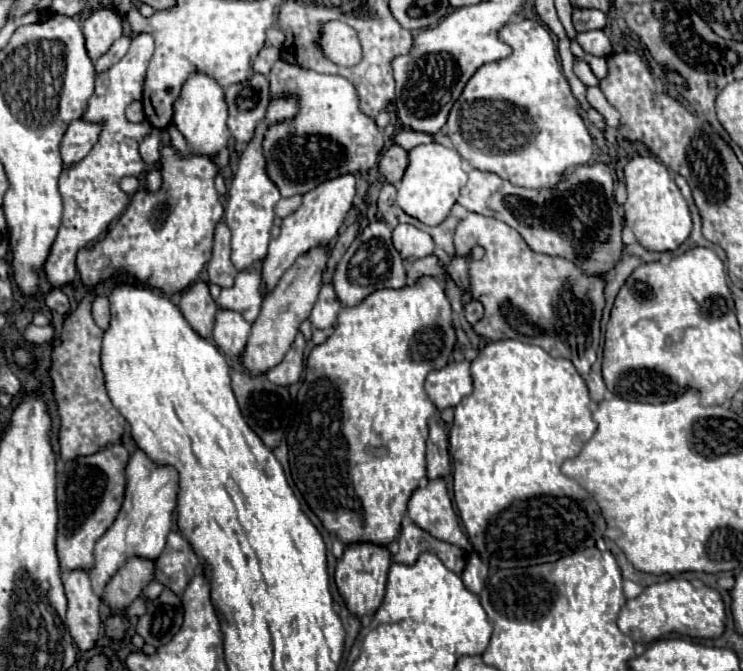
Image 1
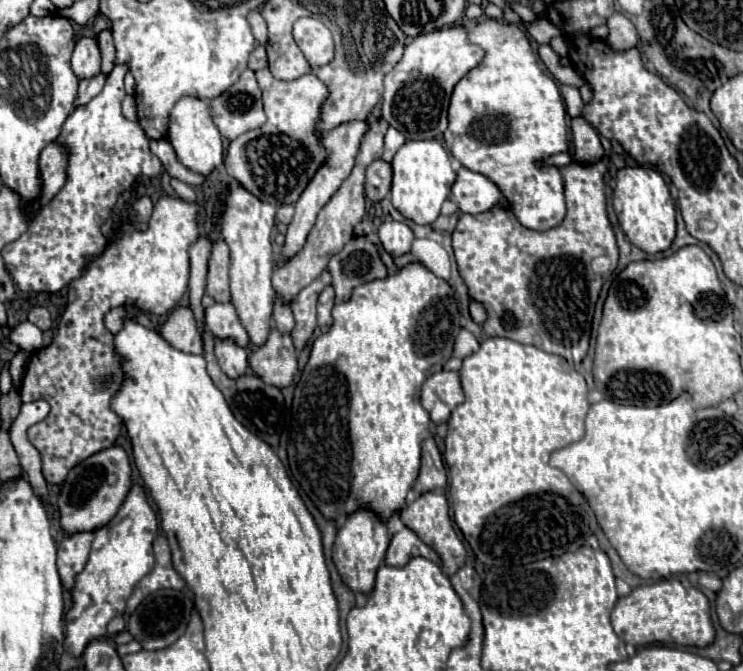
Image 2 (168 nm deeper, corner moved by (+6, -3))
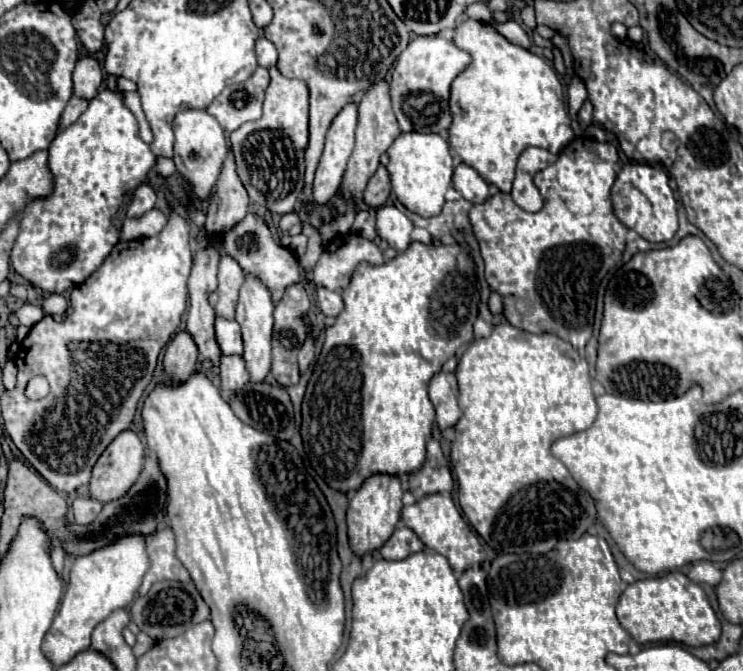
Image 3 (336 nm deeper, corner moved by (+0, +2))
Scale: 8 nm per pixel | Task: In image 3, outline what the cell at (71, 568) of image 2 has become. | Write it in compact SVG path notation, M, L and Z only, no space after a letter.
M79 495L73 499L71 507L77 523L91 523L99 515L103 503L99 503L99 499L91 499L89 495Z

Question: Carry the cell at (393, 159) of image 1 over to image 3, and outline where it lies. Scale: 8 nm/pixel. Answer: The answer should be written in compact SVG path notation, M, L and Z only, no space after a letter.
M379 165L379 169L373 173L373 177L369 179L367 183L367 189L363 191L363 201L369 205L369 207L381 207L387 197L391 193L391 183L389 183L389 173L383 165Z

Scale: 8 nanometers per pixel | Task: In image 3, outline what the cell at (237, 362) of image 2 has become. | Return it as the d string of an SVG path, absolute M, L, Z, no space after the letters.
M221 357L221 365L219 365L219 377L221 377L221 397L231 403L233 395L237 395L249 381L249 373L245 369L245 361L243 357Z

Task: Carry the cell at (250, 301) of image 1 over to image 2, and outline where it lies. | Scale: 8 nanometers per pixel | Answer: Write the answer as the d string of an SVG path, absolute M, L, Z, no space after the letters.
M215 302L213 306L205 308L205 324L213 336L233 338L243 348L249 344L249 334L245 332L233 302L227 302L227 304Z

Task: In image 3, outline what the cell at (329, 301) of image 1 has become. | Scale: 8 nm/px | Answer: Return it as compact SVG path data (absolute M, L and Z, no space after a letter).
M319 287L317 289L317 305L321 307L321 311L325 315L339 315L341 309L343 309L343 299L341 299L341 293L339 291L329 291L325 287Z

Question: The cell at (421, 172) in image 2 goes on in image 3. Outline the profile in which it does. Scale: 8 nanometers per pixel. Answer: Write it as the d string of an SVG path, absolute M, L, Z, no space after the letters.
M401 133L395 143L387 149L389 155L389 177L395 197L413 213L421 217L439 215L445 203L445 191L451 185L453 159L449 153L449 143L437 133Z

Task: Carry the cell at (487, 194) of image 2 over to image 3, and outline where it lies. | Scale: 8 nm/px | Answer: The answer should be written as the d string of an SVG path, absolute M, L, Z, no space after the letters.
M465 163L455 167L453 187L471 203L483 203L489 197L489 185L477 175L475 169L467 167Z

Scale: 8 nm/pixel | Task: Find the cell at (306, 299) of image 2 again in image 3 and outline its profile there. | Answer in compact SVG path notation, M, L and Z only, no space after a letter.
M309 335L307 341L305 341L305 345L303 345L301 351L299 351L299 371L303 373L303 371L311 365L313 359L315 359L315 345L313 345L311 335Z

